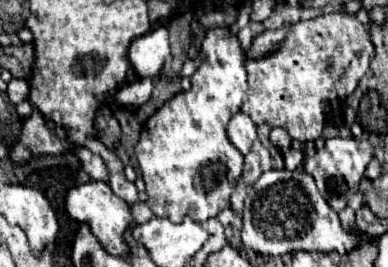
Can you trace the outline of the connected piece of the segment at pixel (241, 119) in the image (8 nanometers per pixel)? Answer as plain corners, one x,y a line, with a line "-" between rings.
239,111
237,115
231,117
231,121
227,125
227,137
243,155
247,155
257,137
257,127
249,115

